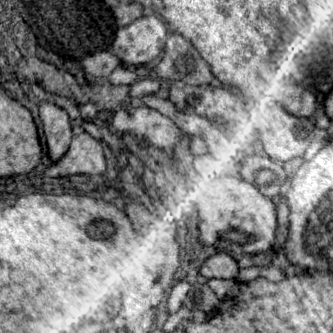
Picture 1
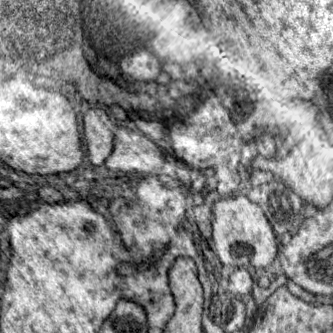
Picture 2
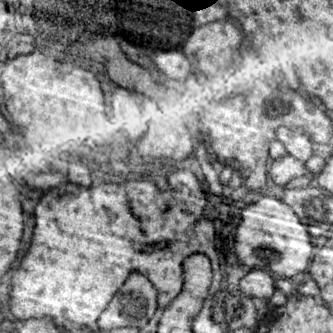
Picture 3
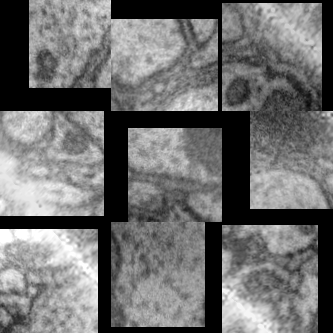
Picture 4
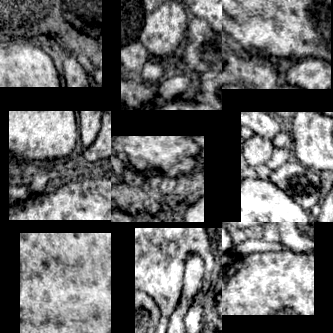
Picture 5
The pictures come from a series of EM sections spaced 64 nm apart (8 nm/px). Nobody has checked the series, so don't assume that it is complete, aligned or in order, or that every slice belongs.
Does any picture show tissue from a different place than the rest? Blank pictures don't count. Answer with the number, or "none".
none

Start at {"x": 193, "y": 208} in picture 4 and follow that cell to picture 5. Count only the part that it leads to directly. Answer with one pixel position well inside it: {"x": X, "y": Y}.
{"x": 316, "y": 74}

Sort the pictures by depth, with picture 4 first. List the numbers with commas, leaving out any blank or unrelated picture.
4, 1, 5, 3, 2

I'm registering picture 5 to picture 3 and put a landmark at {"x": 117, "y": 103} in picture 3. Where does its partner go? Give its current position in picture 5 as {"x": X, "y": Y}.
{"x": 69, "y": 78}

